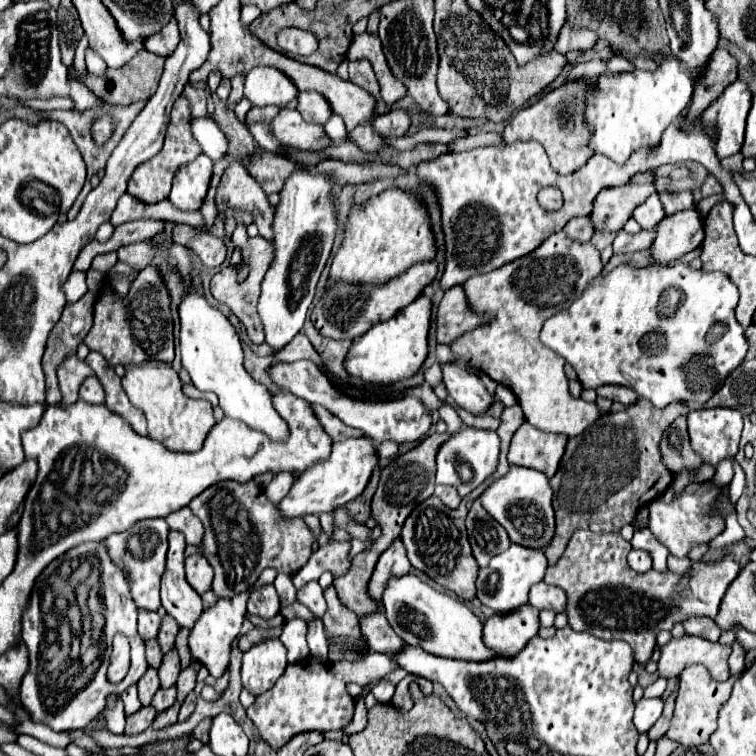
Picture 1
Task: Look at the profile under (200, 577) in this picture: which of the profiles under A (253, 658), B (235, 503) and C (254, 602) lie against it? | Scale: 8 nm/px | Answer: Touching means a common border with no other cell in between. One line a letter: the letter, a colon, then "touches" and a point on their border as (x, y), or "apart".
A: apart
B: touches (209, 565)
C: apart

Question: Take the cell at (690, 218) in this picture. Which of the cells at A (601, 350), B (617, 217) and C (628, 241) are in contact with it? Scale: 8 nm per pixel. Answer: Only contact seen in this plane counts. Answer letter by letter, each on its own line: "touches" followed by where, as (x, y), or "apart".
A: touches (666, 263)
B: apart
C: touches (655, 237)

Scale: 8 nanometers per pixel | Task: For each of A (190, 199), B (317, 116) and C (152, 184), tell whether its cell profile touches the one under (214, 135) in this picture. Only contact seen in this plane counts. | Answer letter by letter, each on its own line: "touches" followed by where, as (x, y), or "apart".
A: touches (208, 157)
B: apart
C: touches (195, 136)

